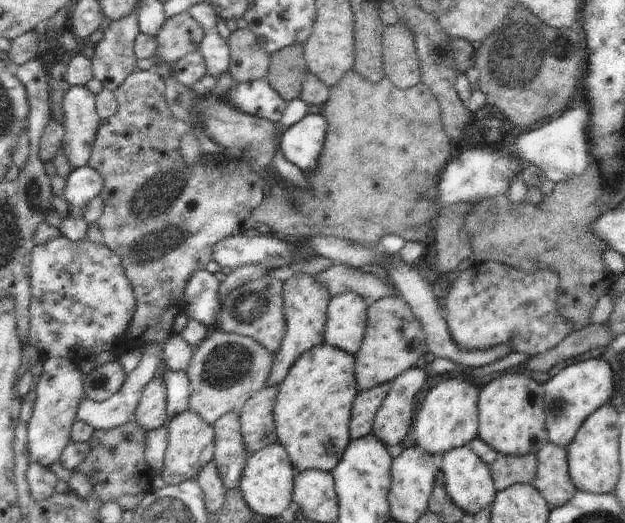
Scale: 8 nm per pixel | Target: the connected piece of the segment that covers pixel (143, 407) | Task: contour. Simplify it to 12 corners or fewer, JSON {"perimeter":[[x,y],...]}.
{"perimeter":[[166,384],[143,389],[133,416],[146,431],[163,427]]}

